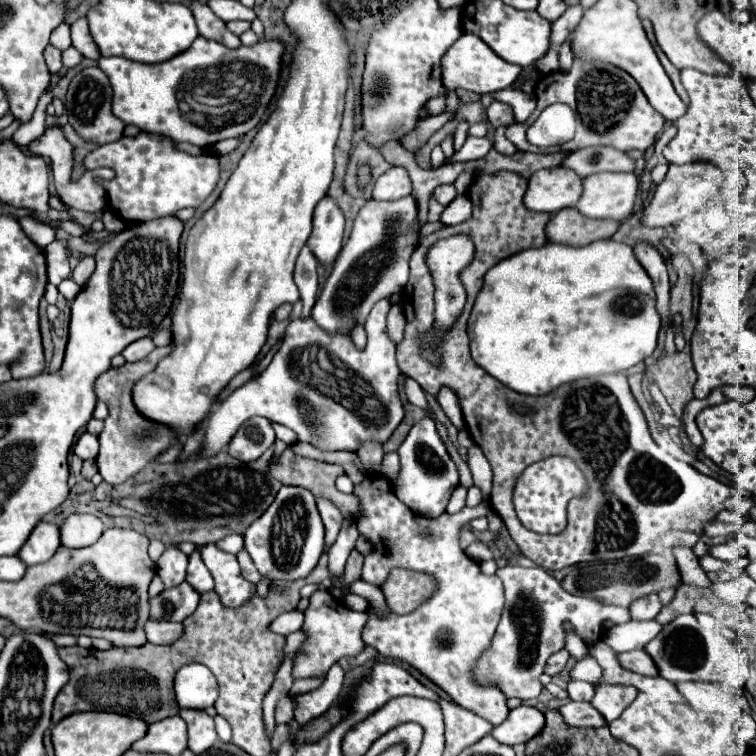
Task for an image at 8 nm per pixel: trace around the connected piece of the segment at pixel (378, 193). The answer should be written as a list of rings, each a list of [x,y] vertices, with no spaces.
[[[390,168],[374,184],[376,200],[398,200],[412,192],[412,182],[404,168]]]

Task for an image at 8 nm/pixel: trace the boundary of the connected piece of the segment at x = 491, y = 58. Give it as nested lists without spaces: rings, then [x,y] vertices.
[[[466,32],[442,56],[442,84],[448,90],[462,88],[476,94],[493,93],[508,88],[520,76],[520,72],[522,72],[520,66],[508,64],[500,56],[496,56],[478,36]]]

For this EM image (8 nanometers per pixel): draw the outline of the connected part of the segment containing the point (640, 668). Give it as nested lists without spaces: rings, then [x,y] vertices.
[[[644,650],[622,652],[622,654],[618,654],[618,658],[620,658],[620,664],[632,672],[638,672],[644,676],[658,676],[654,660]]]

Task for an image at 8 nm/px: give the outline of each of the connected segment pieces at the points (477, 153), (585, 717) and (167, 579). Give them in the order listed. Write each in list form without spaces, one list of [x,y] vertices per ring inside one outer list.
[[[468,136],[462,150],[454,152],[454,156],[450,158],[452,162],[468,162],[468,160],[478,160],[484,158],[492,148],[492,142],[488,138],[476,138],[476,136]]]
[[[568,702],[560,708],[560,712],[570,726],[608,726],[608,722],[600,718],[600,712],[596,712],[590,702]]]
[[[168,546],[164,550],[156,566],[166,588],[174,588],[186,580],[186,564],[188,564],[188,556],[182,554],[178,548]]]

